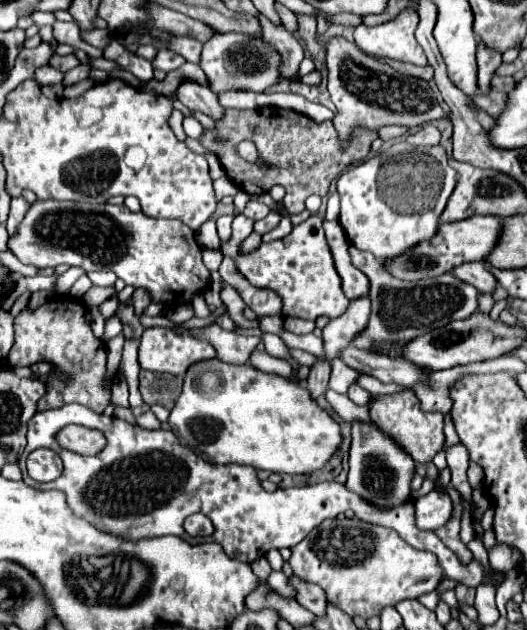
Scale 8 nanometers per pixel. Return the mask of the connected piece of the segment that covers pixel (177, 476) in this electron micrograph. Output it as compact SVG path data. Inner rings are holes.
M64 405L58 409L36 413L28 423L28 445L18 459L18 465L24 473L24 483L28 487L40 491L62 491L66 495L68 507L78 519L88 521L98 531L122 537L126 541L140 541L162 535L176 535L192 545L214 541L222 545L230 559L252 563L254 559L258 559L258 555L264 555L270 549L298 545L300 539L304 539L324 519L336 517L346 509L352 509L360 521L390 527L398 531L400 537L412 547L434 553L444 569L444 575L452 581L464 583L472 589L476 589L482 583L498 587L504 581L504 573L486 571L476 559L464 565L432 531L420 531L416 527L412 501L400 507L380 509L336 481L278 489L274 493L268 493L262 489L254 467L208 463L196 457L194 451L182 447L170 429L148 431L142 427L134 427L118 417L112 419L94 413L84 405ZM72 423L104 431L108 439L106 449L94 457L84 457L62 449L56 441L56 433ZM38 447L52 449L62 457L64 471L56 481L38 483L28 477L26 457ZM192 513L204 513L214 523L214 535L190 537L182 525L184 519Z

